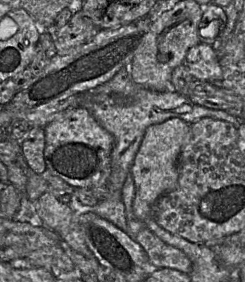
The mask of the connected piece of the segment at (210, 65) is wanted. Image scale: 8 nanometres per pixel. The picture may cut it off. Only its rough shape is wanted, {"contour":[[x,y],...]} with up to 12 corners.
{"contour":[[199,42],[185,64],[196,80],[219,83],[218,52]]}

